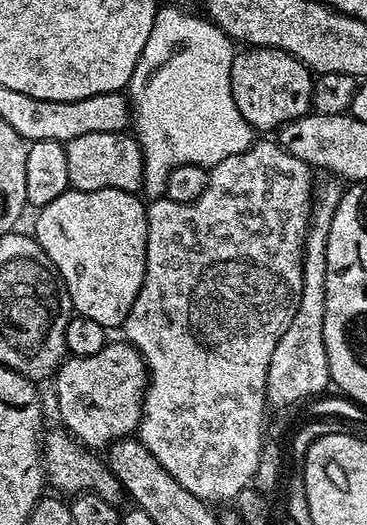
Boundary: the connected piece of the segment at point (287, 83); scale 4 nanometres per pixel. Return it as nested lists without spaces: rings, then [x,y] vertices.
[[[249,47],[234,54],[231,65],[231,93],[239,113],[258,132],[276,132],[292,119],[308,115],[313,106],[314,72],[277,47]]]

